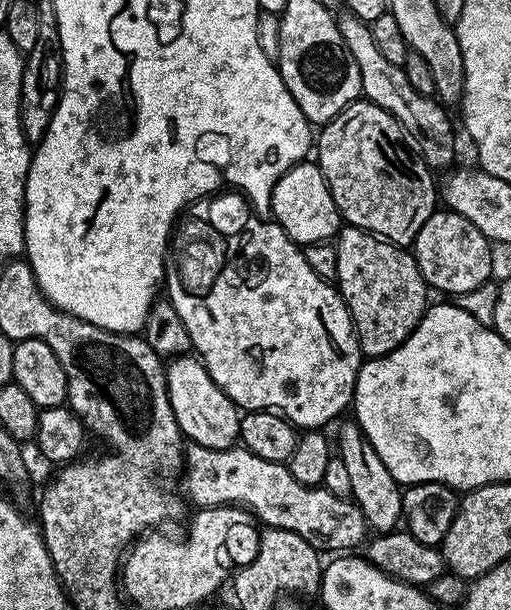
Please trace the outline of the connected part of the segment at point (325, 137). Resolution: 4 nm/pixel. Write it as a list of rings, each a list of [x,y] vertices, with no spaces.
[[[360,98],[353,101],[345,110],[338,112],[338,114],[336,114],[336,116],[327,124],[322,125],[320,132],[323,133],[321,133],[320,136],[318,133],[317,136],[317,148],[319,144],[319,157],[317,157],[317,163],[319,169],[325,174],[327,185],[333,194],[333,202],[337,202],[340,217],[342,217],[350,227],[362,228],[363,231],[382,236],[384,240],[389,240],[393,244],[398,244],[400,246],[414,245],[415,236],[421,230],[421,226],[425,226],[425,222],[429,222],[431,215],[437,211],[437,180],[434,180],[434,178],[431,177],[434,176],[432,169],[427,167],[427,164],[422,158],[415,154],[410,156],[410,154],[407,153],[407,148],[403,145],[405,133],[403,129],[400,128],[399,123],[397,123],[388,112],[381,110],[381,106],[377,106],[372,100]]]

